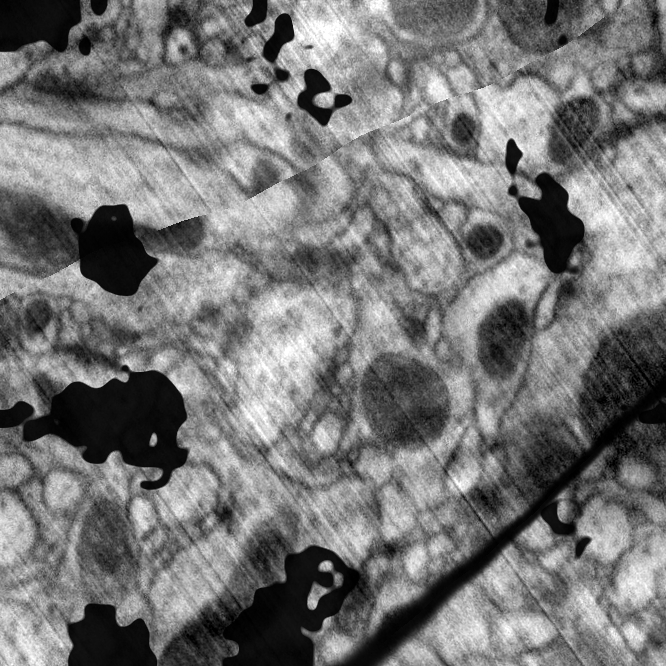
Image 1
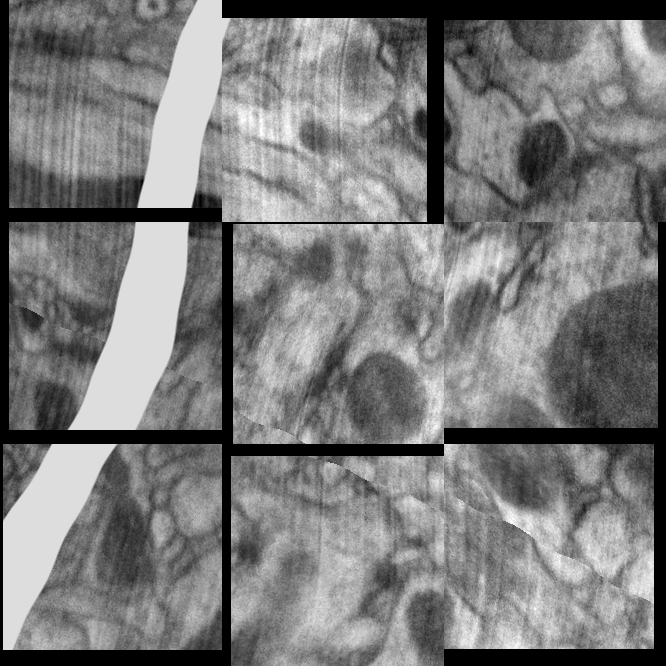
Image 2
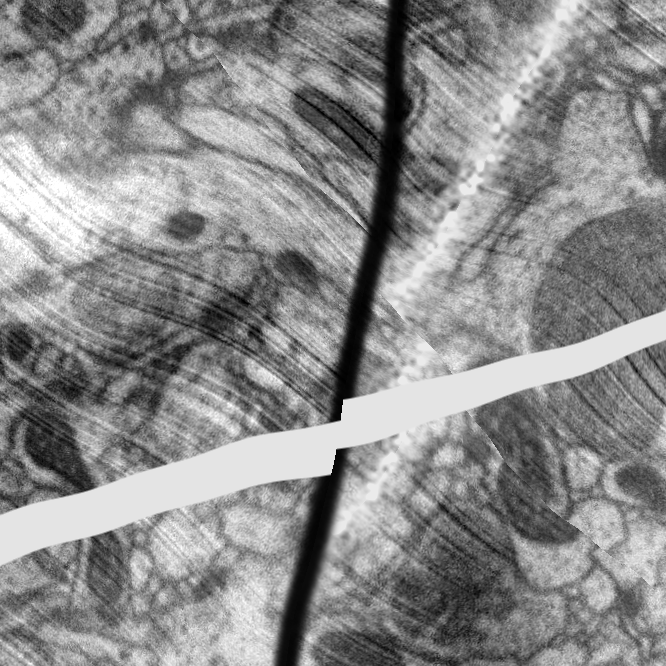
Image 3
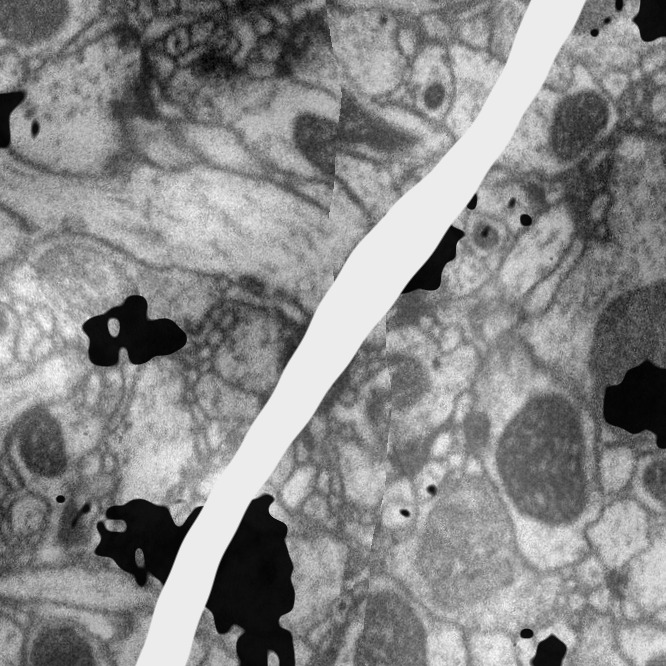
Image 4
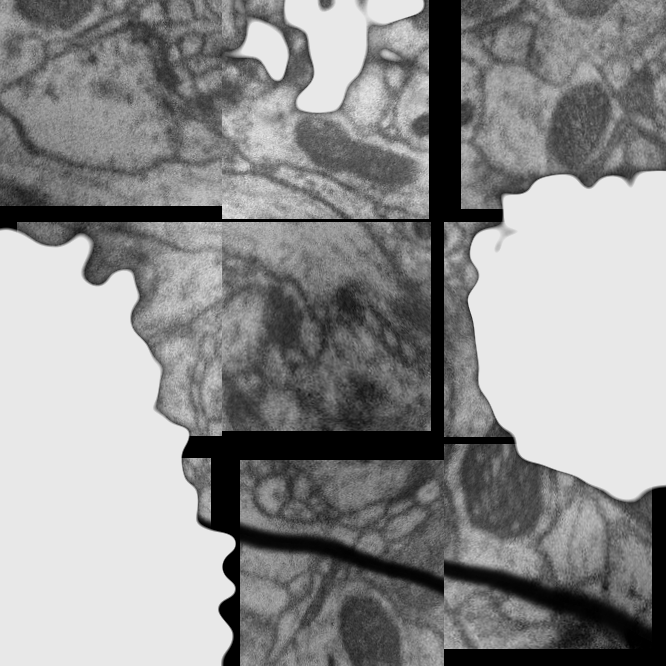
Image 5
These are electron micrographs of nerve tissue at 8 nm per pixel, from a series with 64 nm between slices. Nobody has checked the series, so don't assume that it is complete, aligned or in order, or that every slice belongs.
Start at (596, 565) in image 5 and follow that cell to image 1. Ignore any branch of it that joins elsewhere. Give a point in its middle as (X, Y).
(601, 534)

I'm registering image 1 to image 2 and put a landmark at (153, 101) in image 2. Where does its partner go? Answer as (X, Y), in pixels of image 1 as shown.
(177, 147)

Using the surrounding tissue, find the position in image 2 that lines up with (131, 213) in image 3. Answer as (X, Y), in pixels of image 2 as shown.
(90, 168)

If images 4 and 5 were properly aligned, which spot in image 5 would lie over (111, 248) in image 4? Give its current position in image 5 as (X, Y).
(144, 241)

